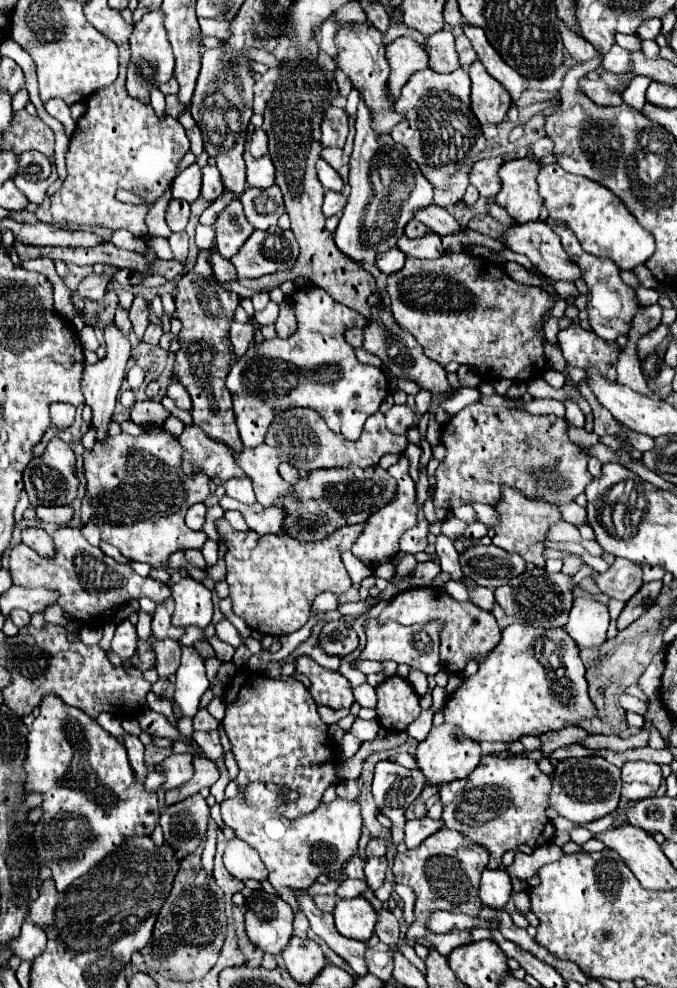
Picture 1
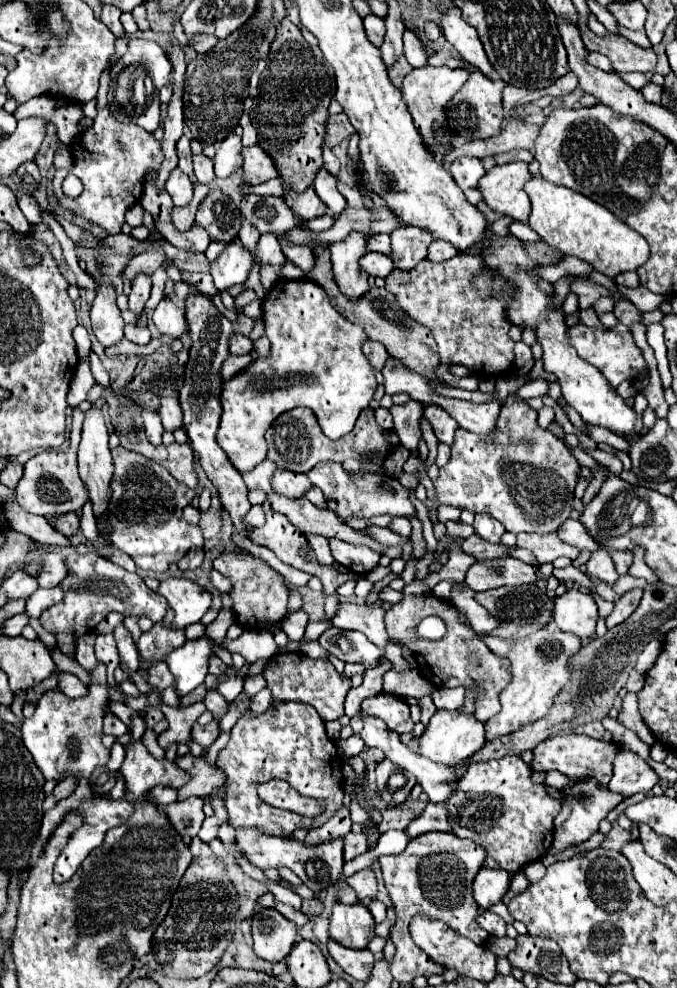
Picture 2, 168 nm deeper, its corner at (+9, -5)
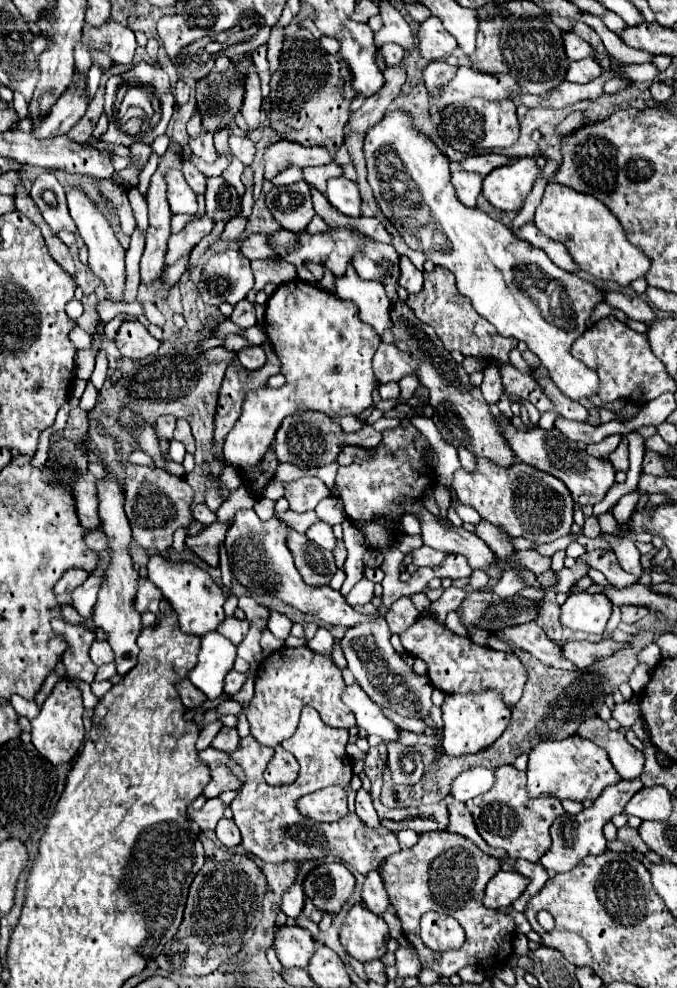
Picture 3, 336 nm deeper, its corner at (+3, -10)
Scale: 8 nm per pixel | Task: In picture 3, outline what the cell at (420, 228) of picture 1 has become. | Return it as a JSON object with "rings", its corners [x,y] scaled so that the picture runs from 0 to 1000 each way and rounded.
{"rings":[[[591,259],[591,289],[597,289],[606,298],[614,298],[623,294],[623,273],[617,273],[606,261]]]}

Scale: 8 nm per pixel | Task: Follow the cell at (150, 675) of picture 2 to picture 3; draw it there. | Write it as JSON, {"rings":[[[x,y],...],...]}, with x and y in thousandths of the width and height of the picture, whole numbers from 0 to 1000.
{"rings":[[[278,686],[266,688],[266,690],[260,692],[260,698],[263,698],[266,709],[269,709],[269,713],[272,713],[275,717],[290,717],[298,709],[304,709],[304,704],[298,704],[298,700],[292,700],[292,696],[287,696]]]}

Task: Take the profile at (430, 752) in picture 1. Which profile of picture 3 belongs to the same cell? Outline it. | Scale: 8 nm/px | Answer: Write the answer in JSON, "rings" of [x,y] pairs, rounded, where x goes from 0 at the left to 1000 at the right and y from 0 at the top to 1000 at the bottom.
{"rings":[[[712,700],[706,704],[665,704],[653,713],[656,743],[653,755],[662,765],[691,765],[706,763],[730,753],[747,739],[753,731],[753,719],[742,713],[742,706],[733,700]]]}

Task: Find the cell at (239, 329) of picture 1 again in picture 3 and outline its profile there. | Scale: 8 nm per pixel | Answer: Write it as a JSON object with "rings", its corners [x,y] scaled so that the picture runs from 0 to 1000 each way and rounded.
{"rings":[[[363,350],[363,352],[357,352],[349,360],[352,360],[355,368],[357,368],[363,374],[381,374],[381,372],[387,372],[387,368],[393,366],[393,360],[390,360],[387,350]]]}

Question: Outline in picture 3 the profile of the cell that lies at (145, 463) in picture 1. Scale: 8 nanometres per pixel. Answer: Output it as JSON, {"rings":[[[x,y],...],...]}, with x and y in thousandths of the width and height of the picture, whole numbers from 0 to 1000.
{"rings":[[[186,468],[183,476],[186,476],[186,482],[183,482],[183,500],[186,500],[183,516],[186,516],[198,547],[213,557],[225,557],[230,561],[251,557],[257,538],[263,534],[281,534],[281,530],[287,528],[287,522],[281,516],[287,498],[281,494],[281,490],[272,484],[257,482],[239,474],[204,472],[204,470]]]}

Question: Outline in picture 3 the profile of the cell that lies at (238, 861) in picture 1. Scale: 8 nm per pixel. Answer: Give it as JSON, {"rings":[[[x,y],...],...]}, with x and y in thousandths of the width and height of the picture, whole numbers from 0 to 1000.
{"rings":[[[591,840],[591,842],[585,842],[585,846],[591,852],[591,858],[609,858],[617,852],[617,844],[609,840]]]}

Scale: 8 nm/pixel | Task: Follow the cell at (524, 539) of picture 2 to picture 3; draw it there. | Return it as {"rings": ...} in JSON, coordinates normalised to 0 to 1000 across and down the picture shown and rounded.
{"rings":[[[871,557],[871,559],[863,559],[857,565],[851,565],[854,569],[866,569],[871,575],[880,575],[886,577],[895,587],[907,593],[928,593],[928,591],[936,591],[939,589],[939,583],[922,579],[907,563],[907,559],[898,559],[898,557]]]}

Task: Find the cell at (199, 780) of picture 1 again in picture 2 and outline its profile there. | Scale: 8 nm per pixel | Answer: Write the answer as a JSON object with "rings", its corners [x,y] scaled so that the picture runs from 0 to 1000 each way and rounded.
{"rings":[[[278,762],[272,766],[263,766],[260,772],[266,772],[266,776],[284,784],[284,790],[263,799],[266,811],[272,811],[278,807],[304,807],[334,793],[331,782],[319,774],[310,774],[301,768],[301,764],[287,766]]]}

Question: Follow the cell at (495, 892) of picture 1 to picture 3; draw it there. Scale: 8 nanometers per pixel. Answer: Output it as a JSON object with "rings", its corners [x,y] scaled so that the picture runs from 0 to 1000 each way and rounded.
{"rings":[[[736,883],[718,897],[715,917],[718,919],[750,919],[777,899],[780,889],[765,883]]]}

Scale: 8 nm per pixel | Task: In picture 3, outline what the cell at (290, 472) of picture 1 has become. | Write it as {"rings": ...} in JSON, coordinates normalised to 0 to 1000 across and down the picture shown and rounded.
{"rings":[[[446,482],[440,486],[422,488],[419,496],[419,504],[428,508],[428,516],[434,518],[464,516],[473,506],[490,502],[487,494],[467,482]]]}

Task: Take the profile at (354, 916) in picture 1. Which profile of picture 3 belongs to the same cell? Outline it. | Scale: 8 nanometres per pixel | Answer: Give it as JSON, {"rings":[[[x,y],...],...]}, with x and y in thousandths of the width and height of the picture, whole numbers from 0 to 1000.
{"rings":[[[532,915],[514,921],[502,939],[502,953],[520,970],[532,974],[564,970],[570,966],[570,951],[573,937],[561,927]]]}

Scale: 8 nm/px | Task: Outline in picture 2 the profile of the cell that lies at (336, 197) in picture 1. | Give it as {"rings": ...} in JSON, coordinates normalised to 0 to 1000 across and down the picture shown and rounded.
{"rings":[[[455,189],[452,193],[446,193],[443,197],[431,197],[431,201],[425,201],[425,197],[419,197],[419,205],[446,222],[458,224],[470,218],[482,216],[482,207],[473,203],[473,199],[467,197],[467,193],[461,189]]]}

